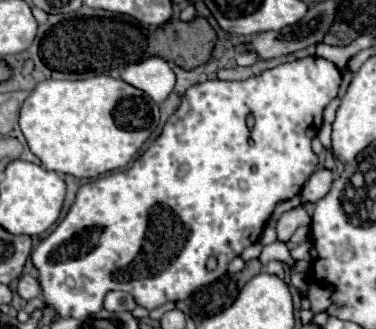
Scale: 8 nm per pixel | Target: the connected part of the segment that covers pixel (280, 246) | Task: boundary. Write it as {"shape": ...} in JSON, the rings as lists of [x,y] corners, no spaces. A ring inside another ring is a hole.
{"shape":[[[279,240],[273,242],[273,244],[269,244],[269,246],[263,246],[259,260],[261,260],[263,266],[267,262],[271,262],[271,260],[281,260],[283,264],[291,264],[293,262],[293,258],[289,256],[289,248],[283,242],[279,242]]]}

